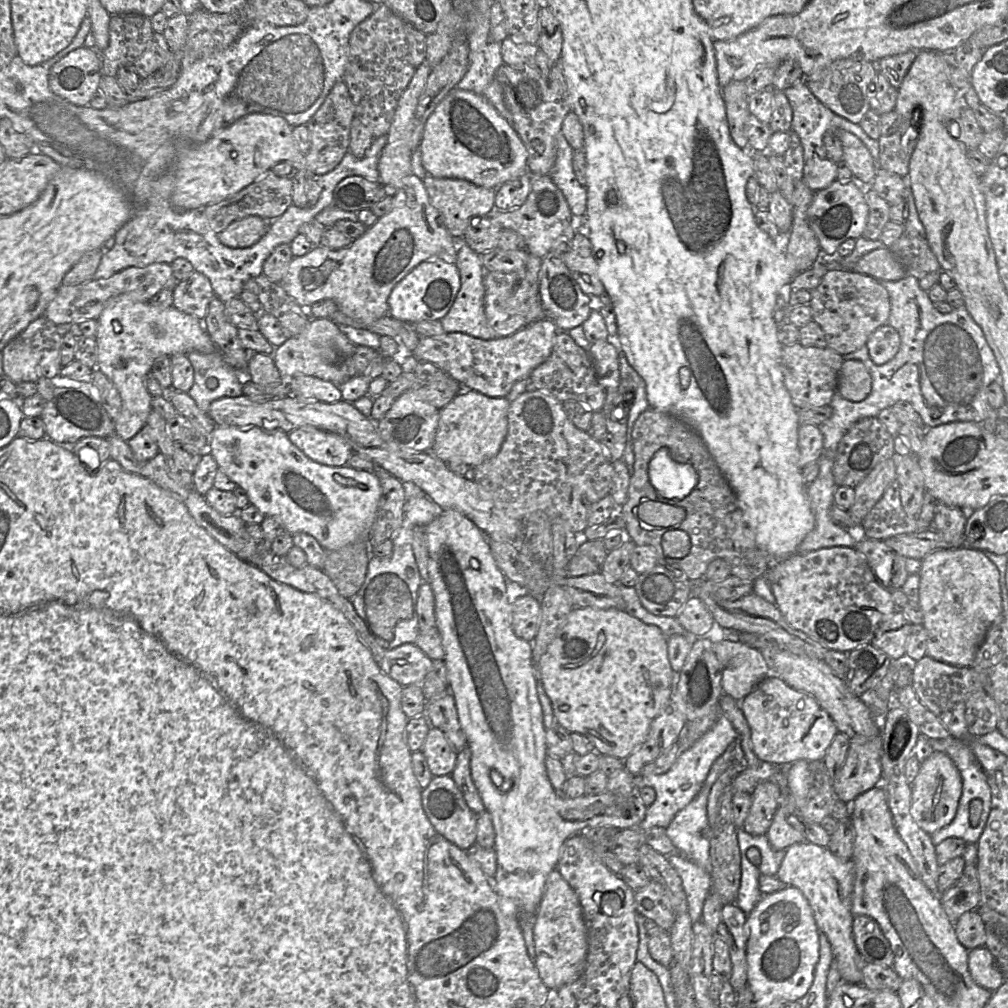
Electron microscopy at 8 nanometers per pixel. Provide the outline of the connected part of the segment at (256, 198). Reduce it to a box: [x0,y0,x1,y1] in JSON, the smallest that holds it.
[204,169,292,234]

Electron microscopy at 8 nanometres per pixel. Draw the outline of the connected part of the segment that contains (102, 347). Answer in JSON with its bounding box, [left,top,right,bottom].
[95,300,218,441]

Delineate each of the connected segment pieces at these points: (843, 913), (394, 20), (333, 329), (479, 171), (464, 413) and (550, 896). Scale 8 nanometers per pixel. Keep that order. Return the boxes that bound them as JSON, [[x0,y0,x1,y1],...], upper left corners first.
[[776,841,862,984],[342,3,426,139],[272,318,355,385],[420,87,529,189],[430,389,508,468],[533,868,588,989]]

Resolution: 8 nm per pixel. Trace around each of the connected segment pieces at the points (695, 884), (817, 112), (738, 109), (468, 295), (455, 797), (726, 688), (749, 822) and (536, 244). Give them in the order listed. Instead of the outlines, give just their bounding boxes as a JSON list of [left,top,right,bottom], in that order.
[[668,855,711,923],[785,80,879,163],[721,80,750,149],[440,243,499,340],[422,775,478,851],[713,640,770,702],[743,780,781,835],[489,174,575,258]]

